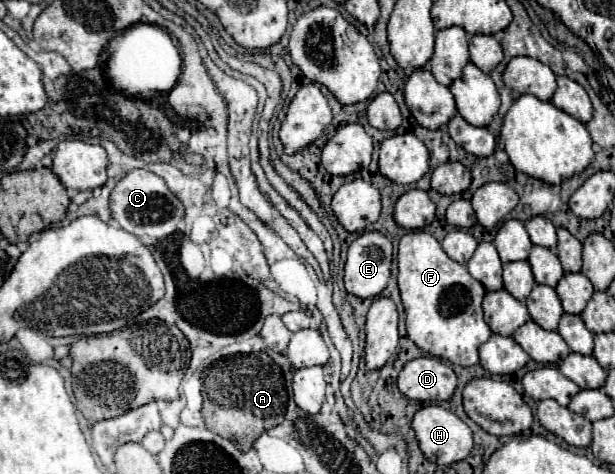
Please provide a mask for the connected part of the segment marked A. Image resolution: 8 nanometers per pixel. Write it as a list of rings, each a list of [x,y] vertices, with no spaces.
[[[267,353],[233,355],[215,361],[203,377],[203,419],[207,429],[237,441],[239,451],[249,451],[253,441],[267,429],[279,425],[287,409],[285,379],[279,365]]]

